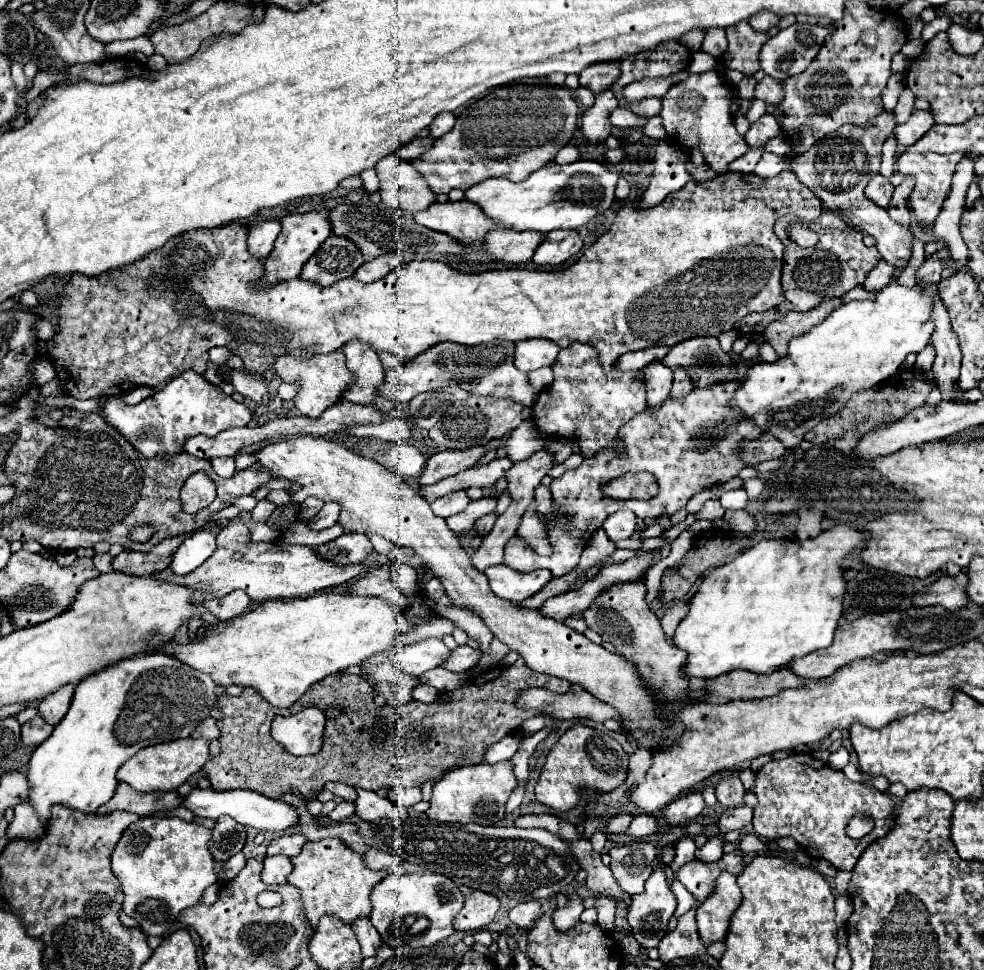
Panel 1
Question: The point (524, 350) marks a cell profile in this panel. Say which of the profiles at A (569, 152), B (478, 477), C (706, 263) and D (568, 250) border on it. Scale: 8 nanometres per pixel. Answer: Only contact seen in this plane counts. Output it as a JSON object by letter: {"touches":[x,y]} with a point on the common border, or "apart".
{"A":"apart","B":"apart","C":{"touches":[541,338]},"D":"apart"}

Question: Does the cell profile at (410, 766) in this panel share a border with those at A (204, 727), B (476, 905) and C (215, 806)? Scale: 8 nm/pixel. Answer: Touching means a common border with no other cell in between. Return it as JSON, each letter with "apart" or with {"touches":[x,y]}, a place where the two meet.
{"A":{"touches":[218,728]},"B":"apart","C":{"touches":[246,789]}}

